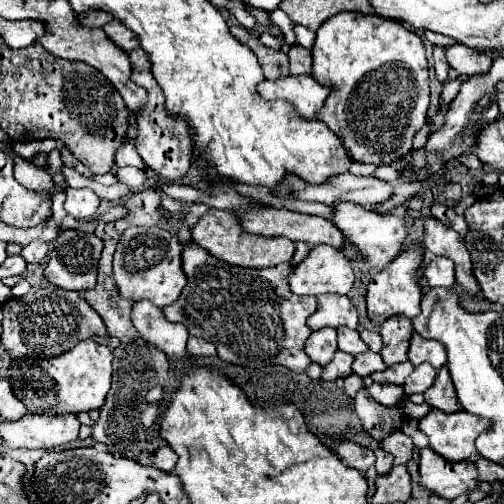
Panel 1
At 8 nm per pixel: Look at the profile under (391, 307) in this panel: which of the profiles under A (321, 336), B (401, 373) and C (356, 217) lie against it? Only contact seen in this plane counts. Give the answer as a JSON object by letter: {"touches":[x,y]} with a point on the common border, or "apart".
{"A":"apart","B":"apart","C":{"touches":[388,263]}}

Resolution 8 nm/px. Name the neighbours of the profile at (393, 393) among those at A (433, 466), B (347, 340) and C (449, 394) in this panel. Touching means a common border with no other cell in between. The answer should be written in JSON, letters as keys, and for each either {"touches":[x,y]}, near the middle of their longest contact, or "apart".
{"A":"apart","B":"apart","C":"apart"}

